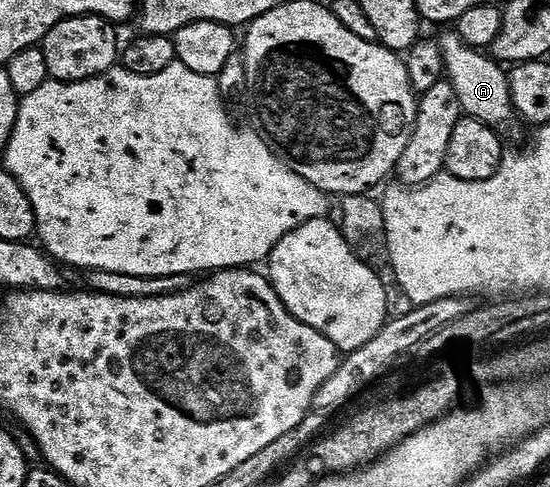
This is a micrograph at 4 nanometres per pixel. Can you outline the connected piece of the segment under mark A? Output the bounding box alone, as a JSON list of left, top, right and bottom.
[439,29,515,129]

